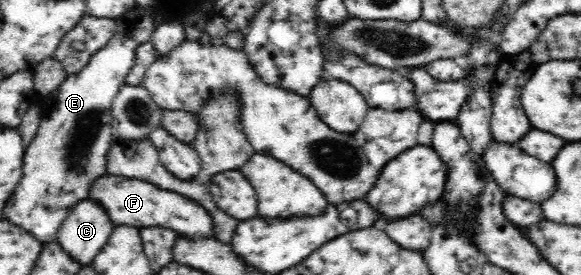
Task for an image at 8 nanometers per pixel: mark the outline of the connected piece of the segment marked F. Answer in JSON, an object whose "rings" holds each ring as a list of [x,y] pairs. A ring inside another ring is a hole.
{"rings":[[[105,172],[100,178],[91,181],[87,198],[107,211],[111,224],[131,227],[168,227],[183,237],[213,237],[213,218],[209,213],[189,201],[187,197],[173,191],[165,191],[145,180],[114,176]]]}

